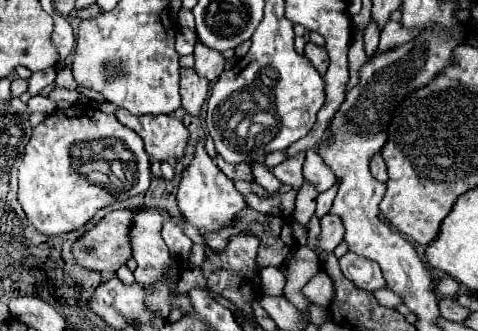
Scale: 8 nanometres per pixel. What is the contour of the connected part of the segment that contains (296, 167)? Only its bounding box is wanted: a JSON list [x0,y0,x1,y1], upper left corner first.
[272,153,304,191]

